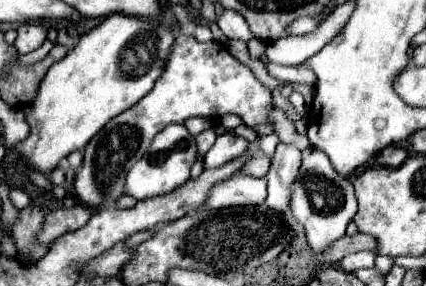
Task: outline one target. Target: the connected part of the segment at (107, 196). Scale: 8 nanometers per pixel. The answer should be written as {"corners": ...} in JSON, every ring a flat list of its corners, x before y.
{"corners":[[181,34,181,36,177,36,175,46,169,54,167,66,165,66,161,78,155,82,153,90,145,98,141,98,135,106,121,112,113,120,109,120,95,134,95,138,85,146,83,164,77,170,75,192,77,192,79,200,85,202,85,206,91,206,91,208,113,204,113,200,117,200,123,194,125,174,147,152,147,148,153,142,155,134,161,132,167,124,183,124,185,120,195,118,195,116,199,116,199,118,221,118,225,114,237,114,243,120,245,126,253,128,253,126,259,126,259,124,271,124,271,120,269,120,271,108,273,108,271,90,265,88,245,64,241,64,237,58,233,58,227,48,223,48,217,42,201,44,193,36,183,36]]}

